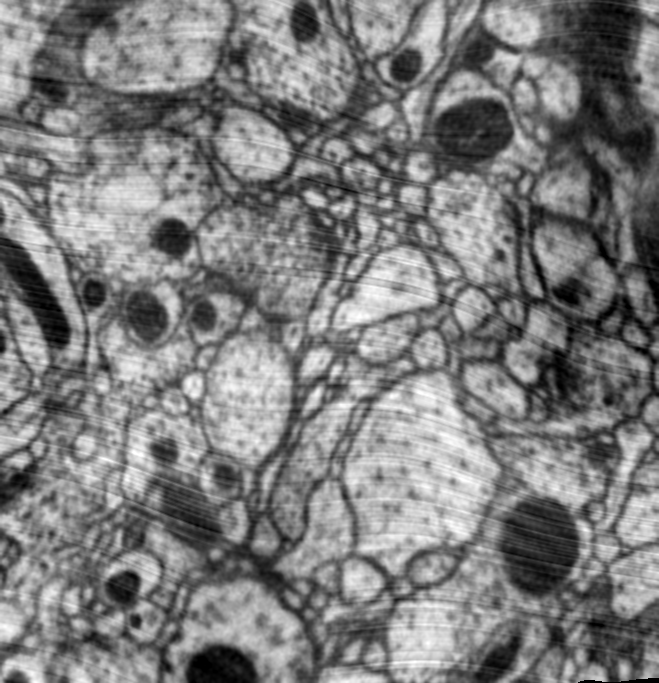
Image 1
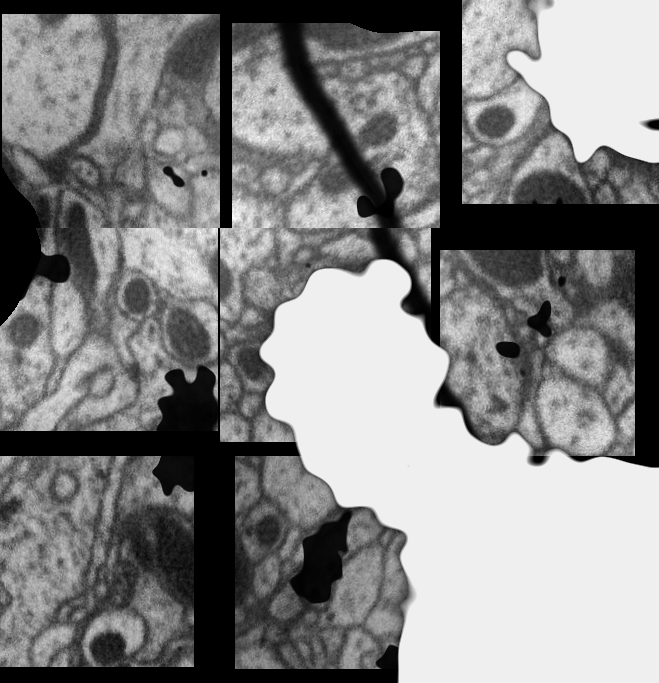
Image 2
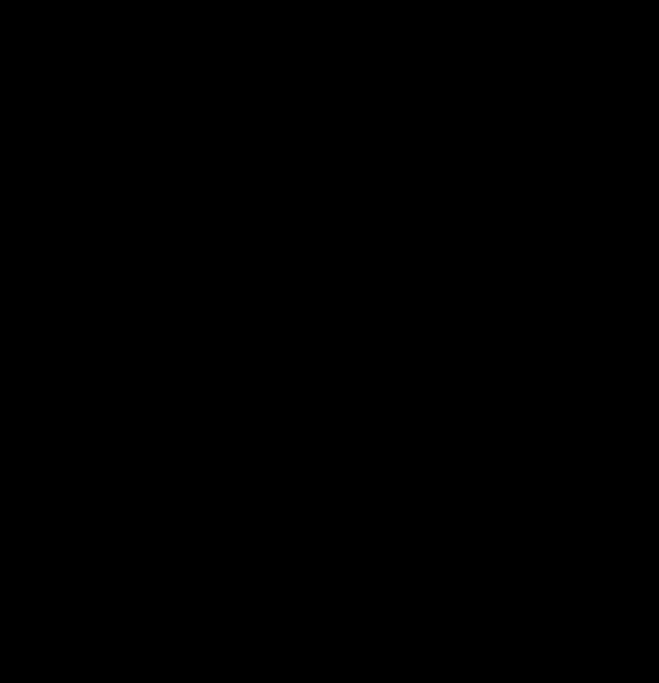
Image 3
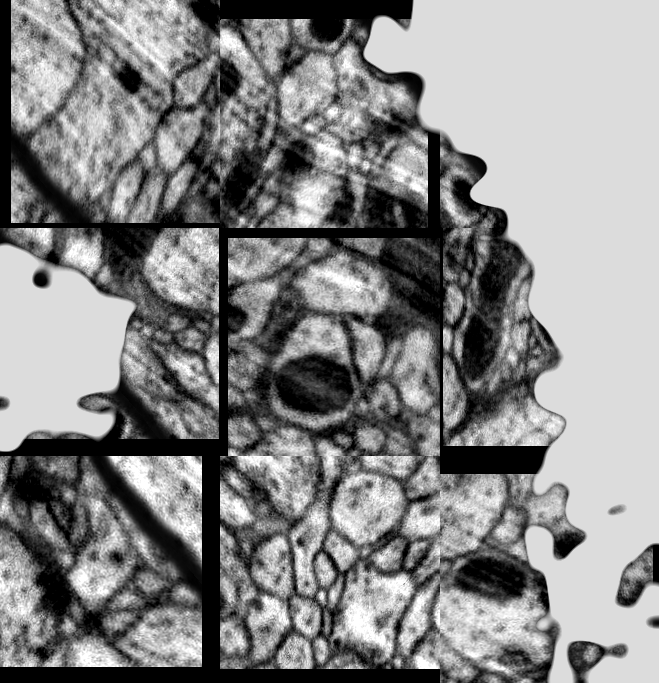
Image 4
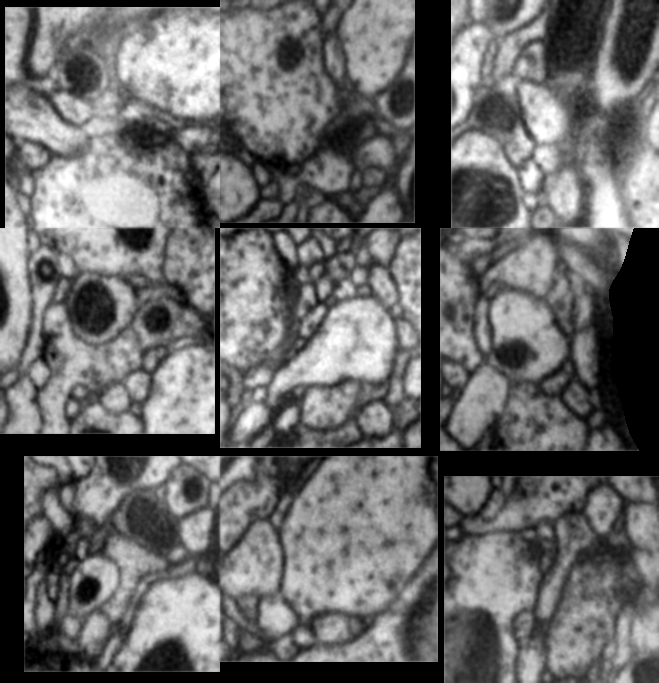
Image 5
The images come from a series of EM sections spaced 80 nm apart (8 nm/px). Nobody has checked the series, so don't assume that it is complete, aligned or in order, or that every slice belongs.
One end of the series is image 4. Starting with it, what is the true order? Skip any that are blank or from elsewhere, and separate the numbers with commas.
4, 2, 1, 5

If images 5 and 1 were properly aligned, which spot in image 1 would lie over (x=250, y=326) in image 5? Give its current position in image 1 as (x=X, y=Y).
(x=300, y=279)

